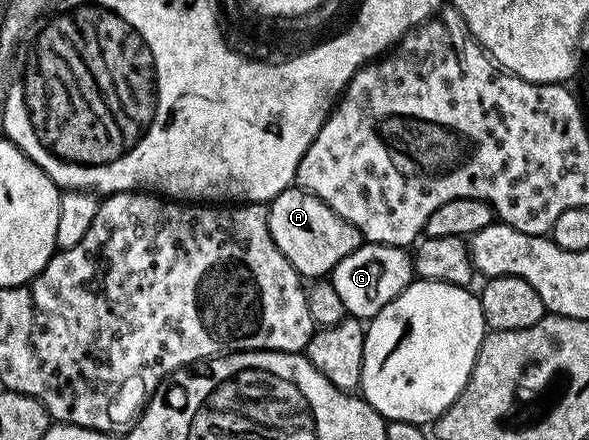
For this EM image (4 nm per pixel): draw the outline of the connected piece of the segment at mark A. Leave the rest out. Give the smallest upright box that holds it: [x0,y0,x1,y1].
[268,187,363,279]

